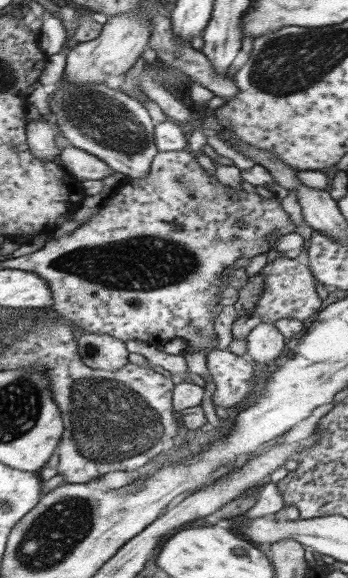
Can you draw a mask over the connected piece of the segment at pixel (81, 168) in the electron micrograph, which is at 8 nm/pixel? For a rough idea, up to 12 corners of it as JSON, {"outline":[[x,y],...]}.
{"outline":[[75,146],[63,149],[61,165],[82,182],[115,172],[98,156]]}

